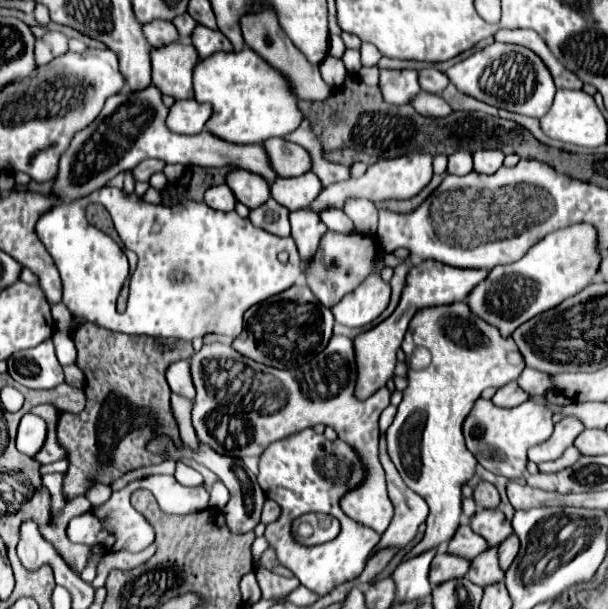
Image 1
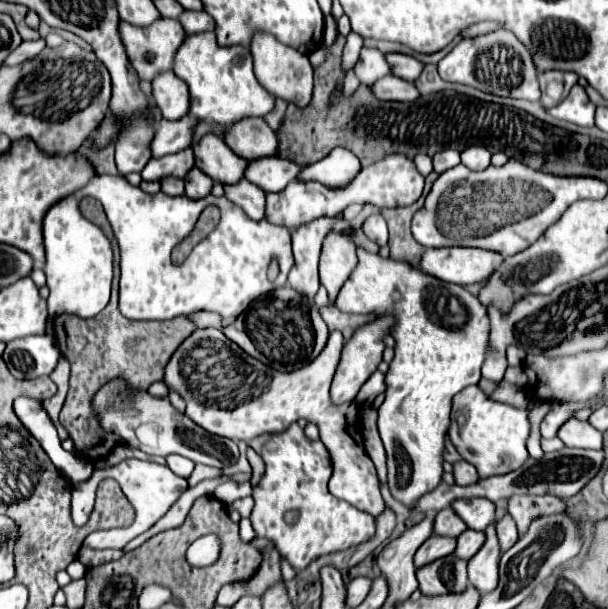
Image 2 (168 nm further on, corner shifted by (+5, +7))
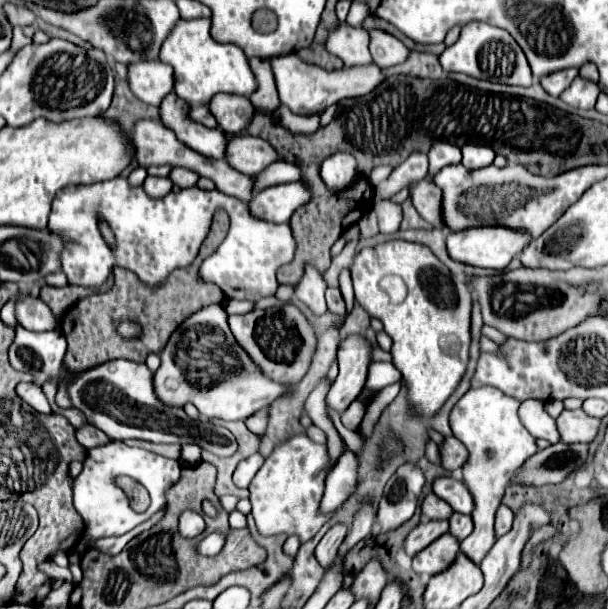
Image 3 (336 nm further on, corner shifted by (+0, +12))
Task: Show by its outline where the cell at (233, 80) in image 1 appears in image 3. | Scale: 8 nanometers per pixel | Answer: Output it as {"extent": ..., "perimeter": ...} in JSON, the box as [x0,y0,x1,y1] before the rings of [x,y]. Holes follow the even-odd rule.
{"extent":[159,18,257,106],"perimeter":[[[207,18],[179,20],[173,34],[163,42],[159,60],[171,64],[175,70],[175,94],[187,104],[205,104],[205,106],[219,92],[249,98],[257,90],[257,78],[249,66],[247,56],[235,44],[215,42],[209,30],[211,22]]]}

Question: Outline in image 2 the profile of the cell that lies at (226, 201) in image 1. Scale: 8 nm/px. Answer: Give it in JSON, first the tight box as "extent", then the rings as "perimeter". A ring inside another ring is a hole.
{"extent":[184,167,212,199],"perimeter":[[[192,167],[188,171],[188,175],[184,177],[184,183],[186,183],[186,191],[184,195],[190,197],[190,199],[200,199],[200,197],[206,197],[210,195],[210,189],[212,189],[212,179],[206,177],[200,169]]]}

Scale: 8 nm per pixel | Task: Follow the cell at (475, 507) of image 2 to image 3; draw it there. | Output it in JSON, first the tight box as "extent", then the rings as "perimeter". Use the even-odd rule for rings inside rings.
{"extent":[433,478,475,514],"perimeter":[[[437,478],[433,482],[433,492],[443,498],[455,512],[471,514],[475,510],[475,500],[469,492],[469,488],[455,478]]]}

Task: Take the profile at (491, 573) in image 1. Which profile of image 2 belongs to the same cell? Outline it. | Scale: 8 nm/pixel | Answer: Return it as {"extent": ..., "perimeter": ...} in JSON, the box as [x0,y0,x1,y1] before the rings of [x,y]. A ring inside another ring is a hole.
{"extent":[456,529,484,561],"perimeter":[[[466,529],[458,535],[458,545],[456,545],[456,555],[462,557],[464,561],[468,561],[476,551],[478,551],[478,545],[482,545],[482,537],[484,533],[482,531],[474,531],[474,529]]]}

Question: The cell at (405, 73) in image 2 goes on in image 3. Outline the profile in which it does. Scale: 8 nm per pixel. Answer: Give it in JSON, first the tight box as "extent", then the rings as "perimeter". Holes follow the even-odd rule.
{"extent":[369,30,409,68],"perimeter":[[[371,30],[371,44],[369,44],[373,62],[381,68],[391,68],[397,64],[403,64],[409,56],[409,48],[397,40],[395,36],[381,32],[381,30]]]}

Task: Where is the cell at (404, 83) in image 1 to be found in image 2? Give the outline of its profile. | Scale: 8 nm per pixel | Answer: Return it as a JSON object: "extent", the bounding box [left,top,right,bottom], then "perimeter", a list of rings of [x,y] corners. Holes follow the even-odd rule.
{"extent":[354,47,390,85],"perimeter":[[[362,47],[360,59],[354,65],[354,73],[360,83],[372,85],[376,79],[390,75],[390,67],[386,65],[384,53],[380,53],[378,49],[372,49],[372,47]]]}

